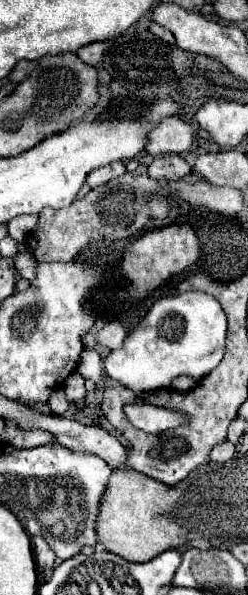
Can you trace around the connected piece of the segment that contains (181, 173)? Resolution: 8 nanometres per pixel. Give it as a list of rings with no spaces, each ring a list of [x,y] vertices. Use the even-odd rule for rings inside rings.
[[[163,155],[163,157],[155,157],[149,165],[149,177],[153,179],[183,179],[185,175],[191,173],[191,167],[179,155]]]

